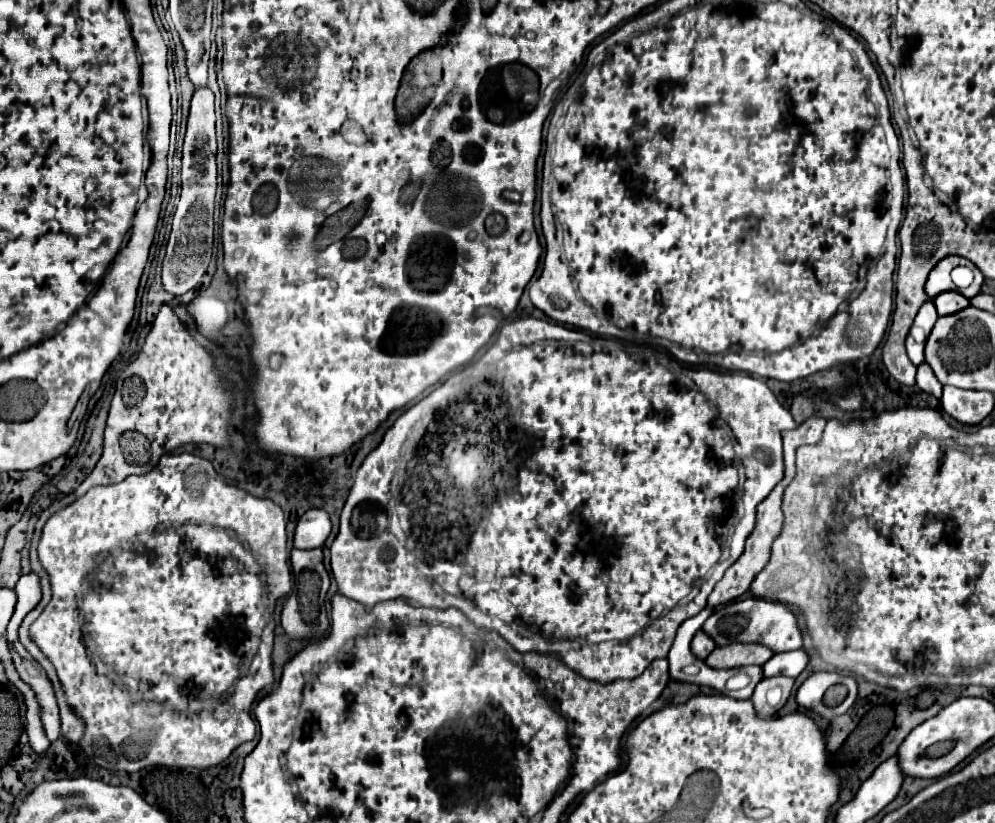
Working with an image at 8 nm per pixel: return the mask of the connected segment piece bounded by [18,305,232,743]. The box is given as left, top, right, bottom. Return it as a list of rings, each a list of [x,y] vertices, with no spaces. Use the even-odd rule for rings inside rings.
[[[162,305],[160,313],[156,315],[150,333],[144,339],[142,351],[138,355],[136,361],[132,361],[126,369],[126,375],[136,375],[144,381],[144,397],[140,399],[138,405],[134,407],[110,407],[108,413],[108,421],[106,421],[106,431],[104,431],[104,451],[100,461],[96,463],[94,471],[80,483],[80,487],[76,491],[72,491],[70,495],[64,495],[62,499],[56,499],[48,509],[42,511],[42,515],[36,521],[34,527],[34,535],[32,535],[32,543],[30,543],[30,559],[34,557],[34,561],[30,561],[30,567],[34,569],[34,573],[40,577],[40,585],[42,585],[42,599],[40,603],[24,617],[20,631],[18,631],[18,639],[24,645],[24,649],[32,655],[32,659],[36,659],[40,663],[40,667],[44,667],[54,691],[56,691],[56,701],[60,707],[60,729],[62,729],[62,737],[66,737],[72,743],[78,743],[80,737],[84,735],[84,723],[80,723],[80,719],[76,719],[76,715],[72,713],[72,709],[66,705],[64,699],[64,691],[60,687],[60,681],[56,677],[56,671],[52,667],[52,663],[42,655],[42,651],[28,639],[28,629],[30,625],[36,621],[36,617],[44,611],[44,607],[50,601],[50,581],[46,571],[42,569],[38,555],[36,555],[36,543],[40,539],[40,531],[46,523],[46,519],[70,505],[74,499],[82,497],[90,487],[96,485],[114,485],[120,483],[122,479],[126,479],[128,475],[140,475],[150,471],[152,467],[156,467],[158,459],[164,453],[170,453],[172,449],[184,445],[184,443],[210,443],[214,447],[228,447],[228,419],[230,419],[230,409],[232,409],[232,399],[230,393],[226,389],[226,381],[220,379],[214,373],[212,367],[212,359],[210,355],[188,335],[188,331],[184,329],[184,325],[178,321],[178,317],[174,315],[174,311],[170,309],[170,305]],[[126,431],[138,431],[142,433],[148,443],[150,443],[150,453],[146,455],[138,455],[134,451],[128,449],[120,449],[120,437]]]

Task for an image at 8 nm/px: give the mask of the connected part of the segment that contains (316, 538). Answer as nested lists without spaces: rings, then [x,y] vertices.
[[[310,509],[306,511],[296,527],[294,547],[296,549],[316,549],[322,547],[332,531],[330,517],[324,509]]]

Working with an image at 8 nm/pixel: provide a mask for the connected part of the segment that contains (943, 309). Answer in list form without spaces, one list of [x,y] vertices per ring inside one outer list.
[[[956,291],[942,293],[940,297],[934,297],[934,305],[938,309],[938,315],[950,315],[956,311],[962,311],[964,307],[970,307],[970,301],[964,299],[964,295],[956,295]]]

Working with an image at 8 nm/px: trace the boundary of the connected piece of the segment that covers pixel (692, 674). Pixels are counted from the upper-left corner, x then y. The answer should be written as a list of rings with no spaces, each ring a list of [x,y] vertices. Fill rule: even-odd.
[[[706,607],[704,611],[700,611],[700,613],[694,615],[692,619],[686,619],[686,621],[678,627],[674,645],[672,645],[670,653],[668,653],[668,661],[670,661],[670,677],[672,677],[672,679],[680,679],[680,681],[690,681],[690,683],[696,683],[696,685],[706,685],[706,687],[716,689],[716,691],[720,691],[722,695],[728,695],[728,697],[734,697],[734,699],[750,699],[754,687],[756,687],[758,681],[762,681],[762,677],[764,677],[762,665],[746,666],[736,669],[712,669],[712,667],[706,665],[704,659],[698,659],[698,657],[692,653],[692,649],[690,649],[690,641],[692,641],[694,633],[704,625],[704,621],[712,615],[712,611],[714,611],[712,607]],[[740,672],[745,672],[747,675],[750,675],[750,677],[752,677],[752,683],[750,683],[746,689],[740,689],[740,691],[726,691],[726,689],[724,689],[724,687],[726,687],[726,681],[728,681],[732,675],[736,675],[736,673]]]

